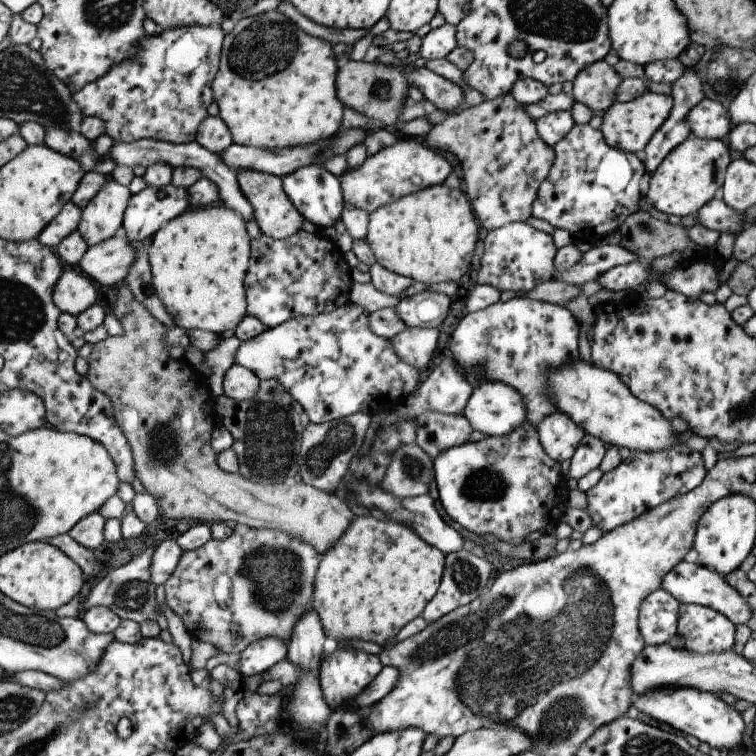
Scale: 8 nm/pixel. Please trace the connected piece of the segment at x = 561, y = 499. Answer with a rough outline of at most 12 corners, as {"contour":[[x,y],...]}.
{"contour":[[527,421],[432,461],[441,507],[523,544],[567,508]]}

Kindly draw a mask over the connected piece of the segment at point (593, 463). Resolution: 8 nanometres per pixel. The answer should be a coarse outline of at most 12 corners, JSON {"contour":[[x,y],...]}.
{"contour":[[585,433],[569,460],[577,480],[597,469],[606,448]]}

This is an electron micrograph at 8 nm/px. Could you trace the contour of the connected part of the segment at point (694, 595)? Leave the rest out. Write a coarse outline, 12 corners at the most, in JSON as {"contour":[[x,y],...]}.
{"contour":[[679,562],[659,589],[679,604],[715,610],[734,626],[751,618],[747,602],[698,564]]}

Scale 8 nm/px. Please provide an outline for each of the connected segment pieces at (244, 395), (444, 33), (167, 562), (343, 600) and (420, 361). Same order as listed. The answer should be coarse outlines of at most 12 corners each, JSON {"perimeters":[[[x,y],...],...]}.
{"perimeters":[[[233,364],[223,376],[224,396],[251,400],[259,380]],[[445,23],[423,36],[418,54],[443,59],[456,47],[456,26]],[[173,540],[156,546],[149,560],[149,582],[163,585],[181,552]],[[351,518],[320,555],[325,637],[382,646],[420,617],[445,555]],[[406,327],[387,340],[419,370],[431,363],[438,329]]]}

